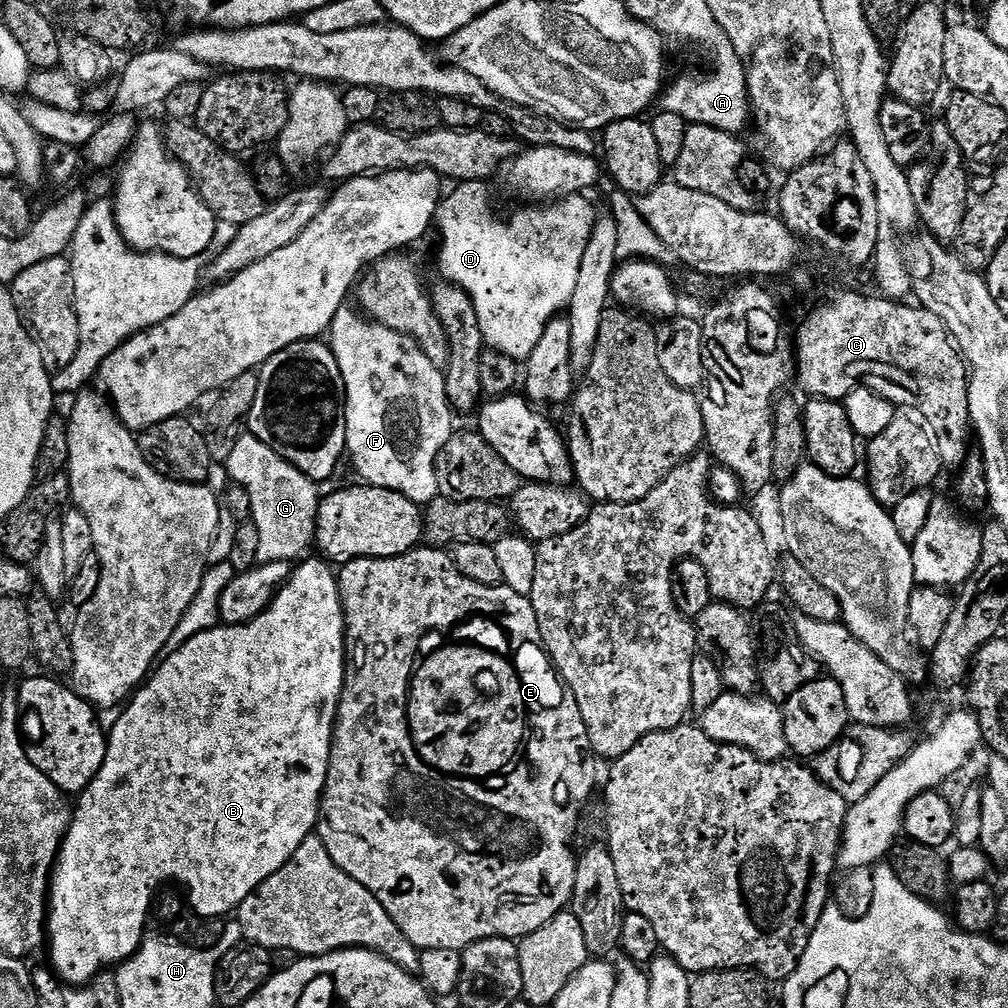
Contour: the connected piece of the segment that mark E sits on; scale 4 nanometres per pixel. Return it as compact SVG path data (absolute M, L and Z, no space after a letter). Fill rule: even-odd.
M421 546L407 552L405 556L391 556L390 558L374 558L365 556L362 560L350 560L339 569L340 601L344 603L344 618L346 621L346 660L350 665L350 675L344 682L344 694L340 697L340 706L336 709L336 727L334 729L334 743L332 745L332 767L328 769L328 787L324 794L323 803L326 805L326 822L318 828L319 835L328 853L338 867L350 878L362 882L382 902L386 914L394 918L398 930L410 938L414 947L421 950L454 950L463 953L474 942L500 936L503 940L519 941L529 936L534 930L546 926L559 912L565 911L572 903L575 890L575 876L577 853L572 853L572 835L576 832L576 823L580 820L580 811L588 804L592 791L596 788L596 763L598 757L592 748L590 734L586 730L586 722L582 722L582 714L578 710L578 702L570 695L562 683L548 652L542 642L541 627L538 626L537 612L528 596L520 595L511 587L503 584L488 587L485 584L474 582L461 574L456 567L455 559L448 556L443 547Z

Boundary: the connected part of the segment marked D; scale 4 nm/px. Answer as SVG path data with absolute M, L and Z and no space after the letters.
M469 180L467 182L460 182L455 185L456 188L453 190L452 193L445 195L443 199L441 199L440 202L440 208L436 211L436 218L435 223L438 225L440 224L440 272L445 281L450 284L456 284L459 286L464 292L467 292L469 298L472 299L474 302L474 310L478 314L478 322L480 323L480 329L482 330L482 334L484 335L484 342L485 345L491 351L494 352L501 352L502 354L506 354L510 358L514 358L515 360L519 360L521 362L527 361L528 357L531 356L534 349L538 346L538 342L542 338L542 334L544 333L544 329L548 327L549 324L552 323L553 320L557 319L569 307L569 304L572 300L572 295L574 294L575 286L578 285L578 278L580 276L580 273L582 272L582 258L583 254L586 252L587 244L590 242L591 234L592 234L592 228L595 226L597 219L598 219L598 212L595 212L594 209L592 209L592 204L588 200L583 200L585 197L583 195L577 194L577 195L569 195L567 198L561 199L559 202L561 204L550 204L554 202L548 202L545 204L548 204L545 206L545 208L524 208L521 210L521 212L516 212L513 214L512 217L509 218L509 220L503 220L502 217L496 216L496 212L494 209L492 209L492 196L490 193L488 193L488 187L489 185L485 183L483 180Z

